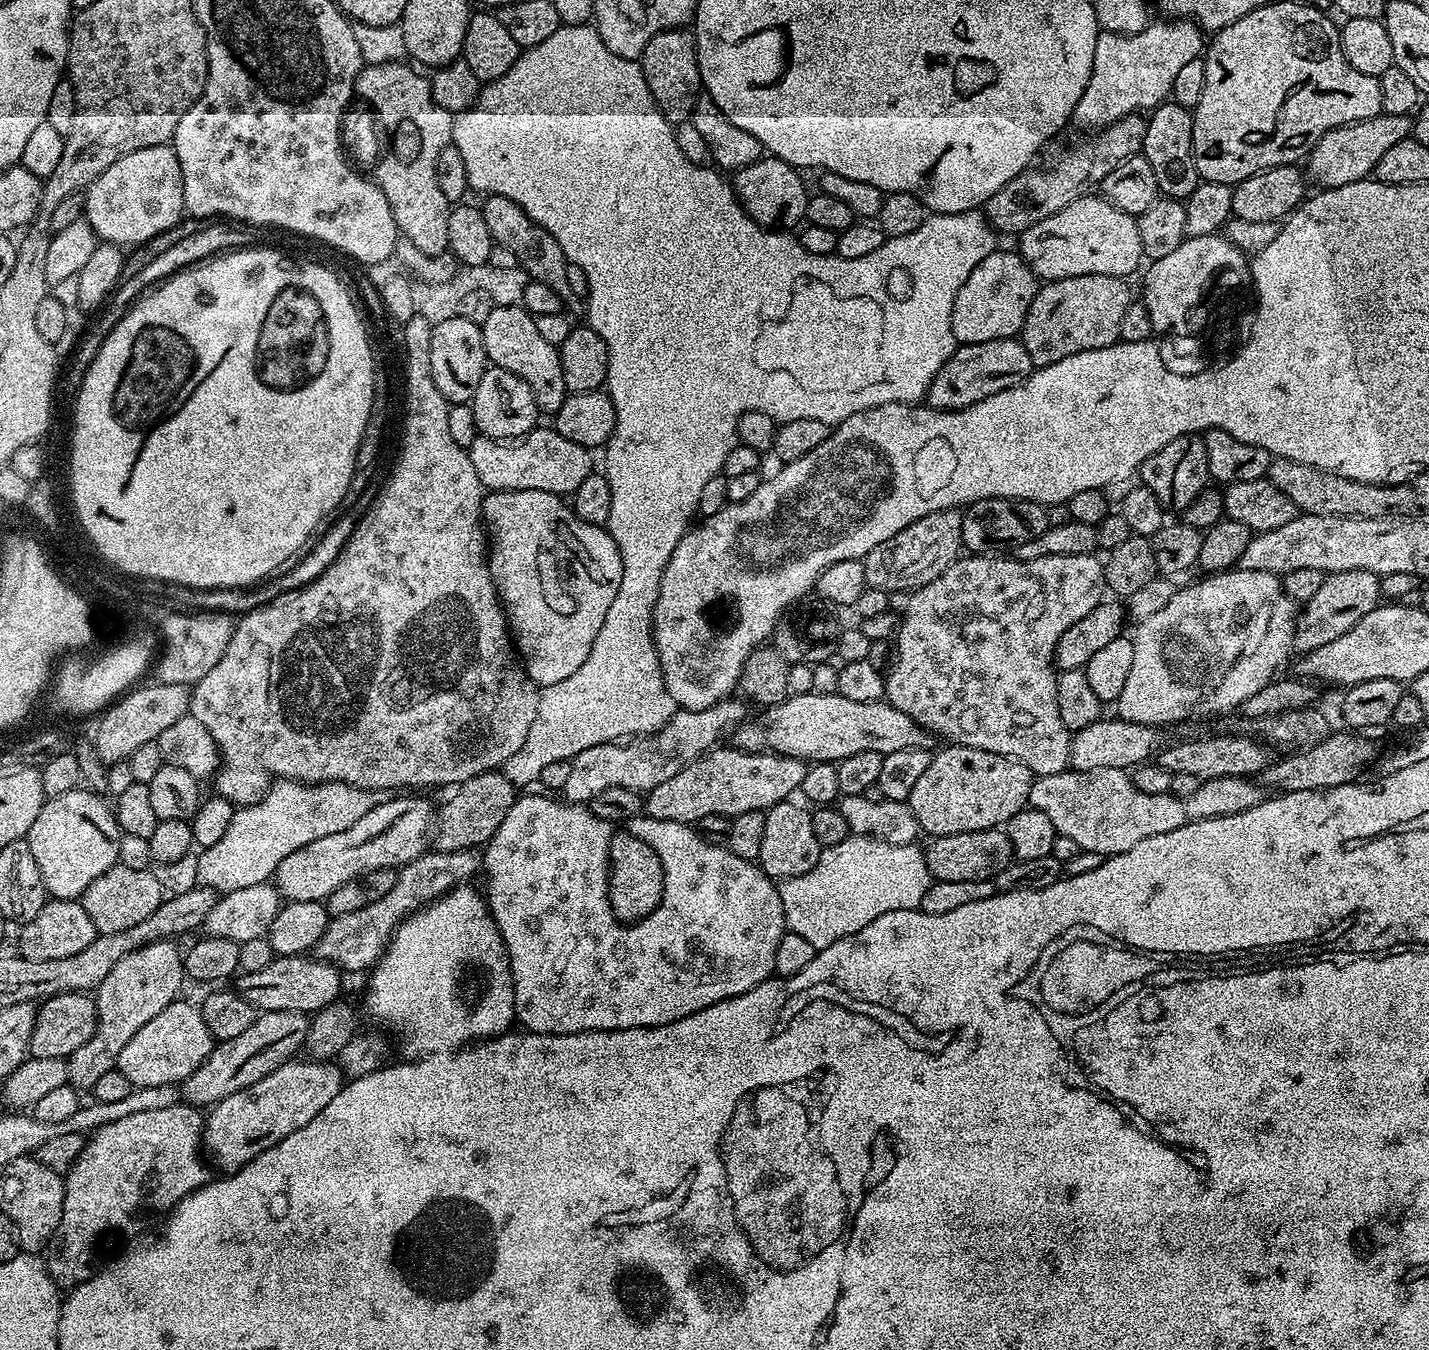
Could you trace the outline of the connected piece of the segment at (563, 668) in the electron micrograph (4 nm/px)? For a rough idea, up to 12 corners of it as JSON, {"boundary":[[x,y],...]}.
{"boundary":[[542,490],[484,497],[488,569],[540,688],[622,586],[611,531]]}

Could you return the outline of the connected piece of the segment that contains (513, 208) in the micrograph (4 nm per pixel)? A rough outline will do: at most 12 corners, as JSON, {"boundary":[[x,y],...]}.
{"boundary":[[512,199],[480,209],[529,279],[571,292],[562,246]]}

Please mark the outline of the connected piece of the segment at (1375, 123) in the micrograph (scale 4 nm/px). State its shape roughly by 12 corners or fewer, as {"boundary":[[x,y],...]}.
{"boundary":[[1381,114],[1325,132],[1306,157],[1321,189],[1371,177],[1411,115]]}

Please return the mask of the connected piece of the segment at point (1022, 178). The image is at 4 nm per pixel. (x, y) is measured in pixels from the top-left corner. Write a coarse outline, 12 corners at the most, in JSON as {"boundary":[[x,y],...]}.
{"boundary":[[1124,116],[1053,168],[1029,167],[983,213],[1019,237],[1095,189],[1143,149],[1146,120]]}

